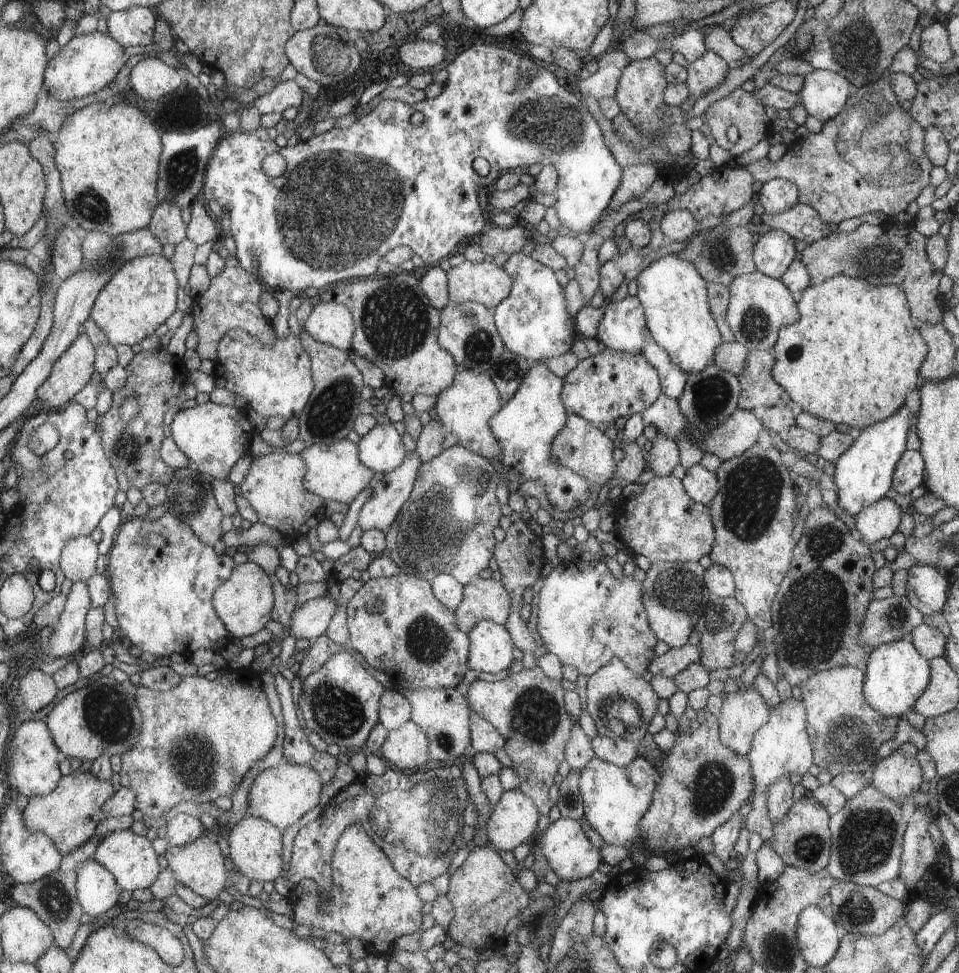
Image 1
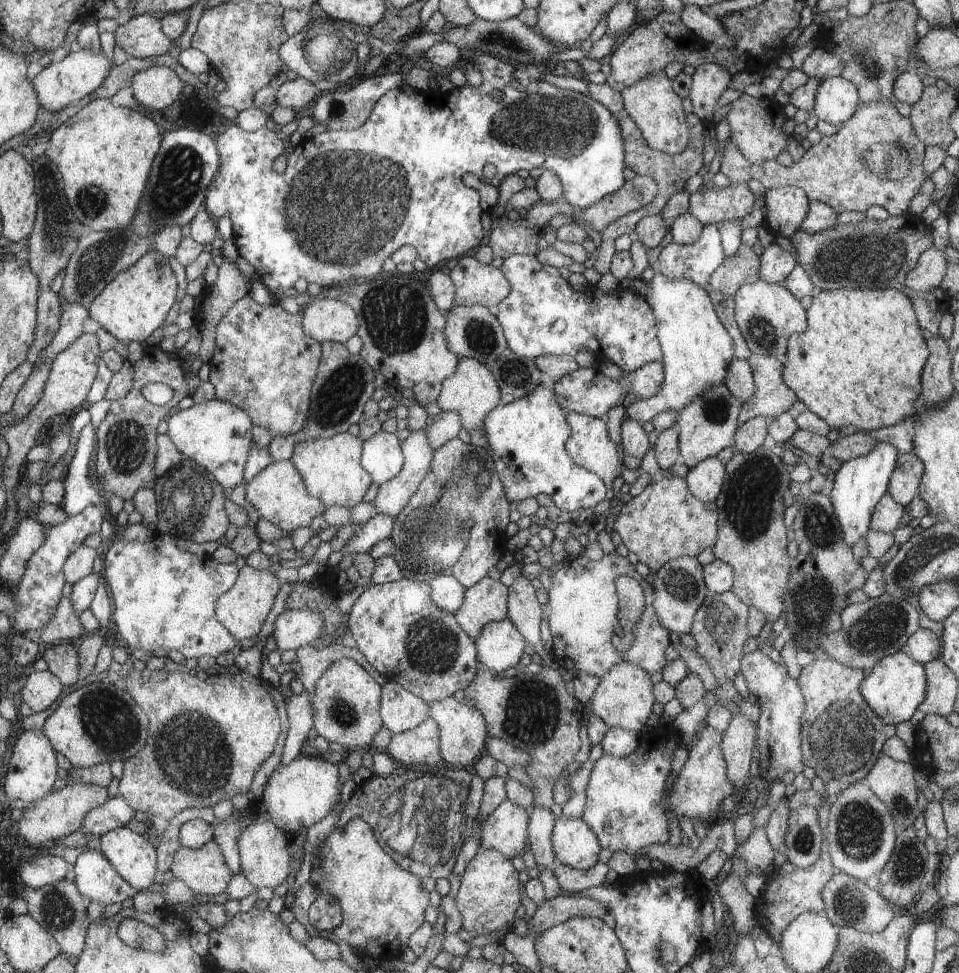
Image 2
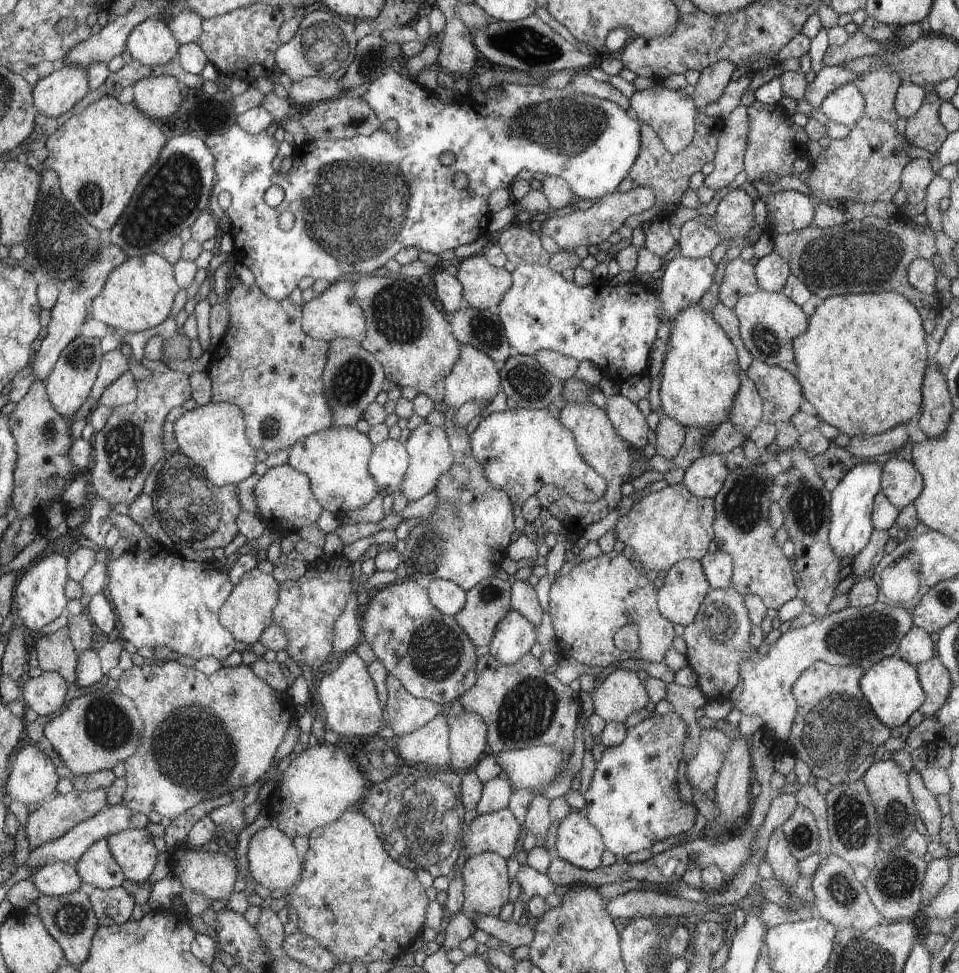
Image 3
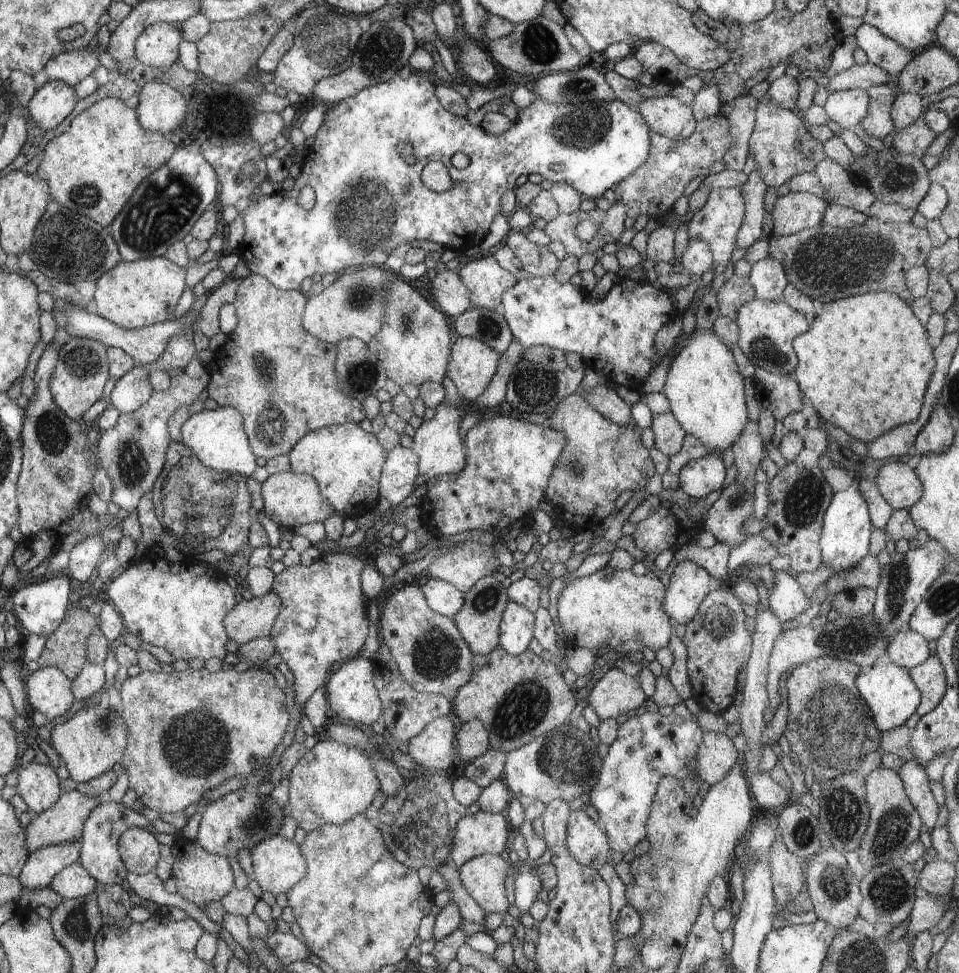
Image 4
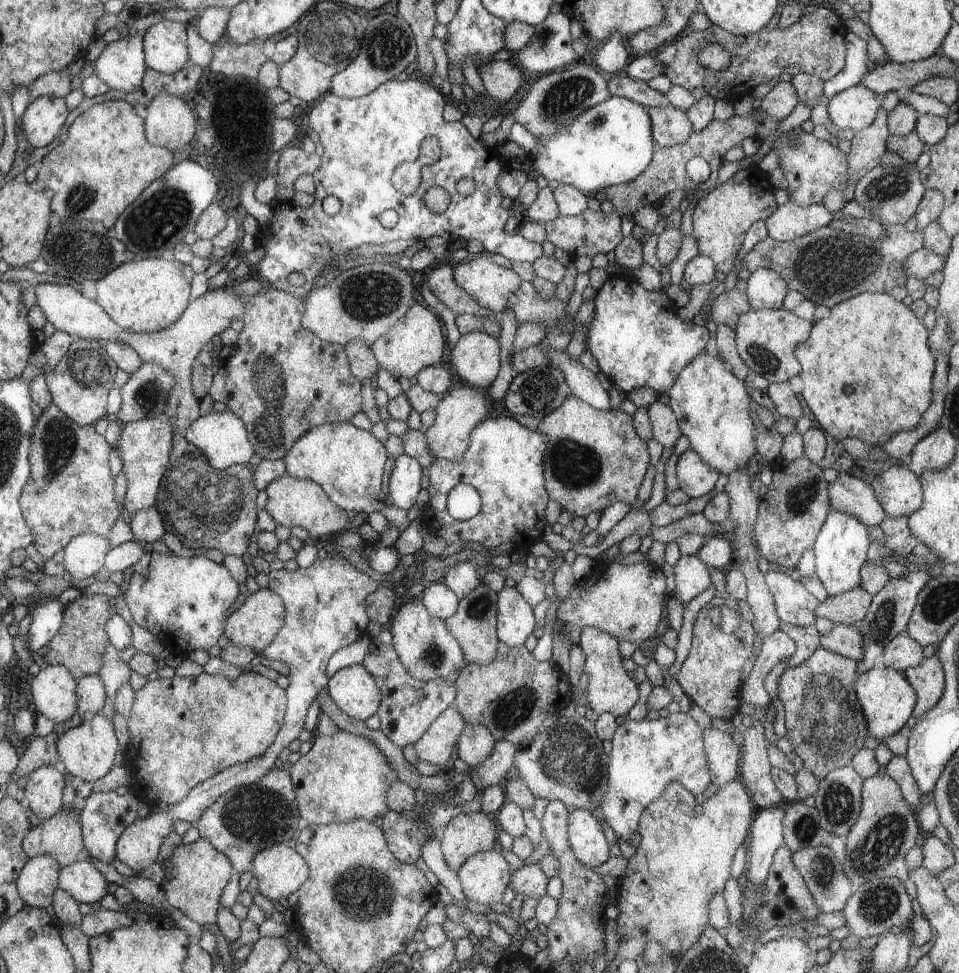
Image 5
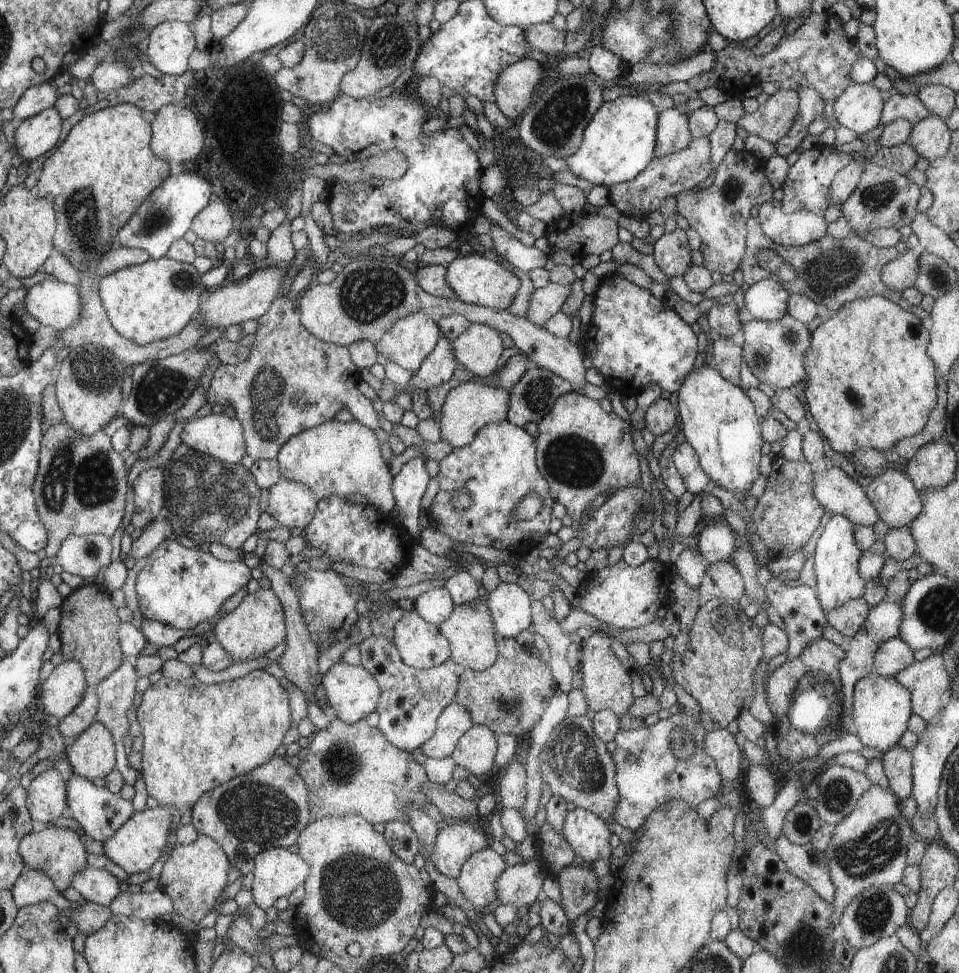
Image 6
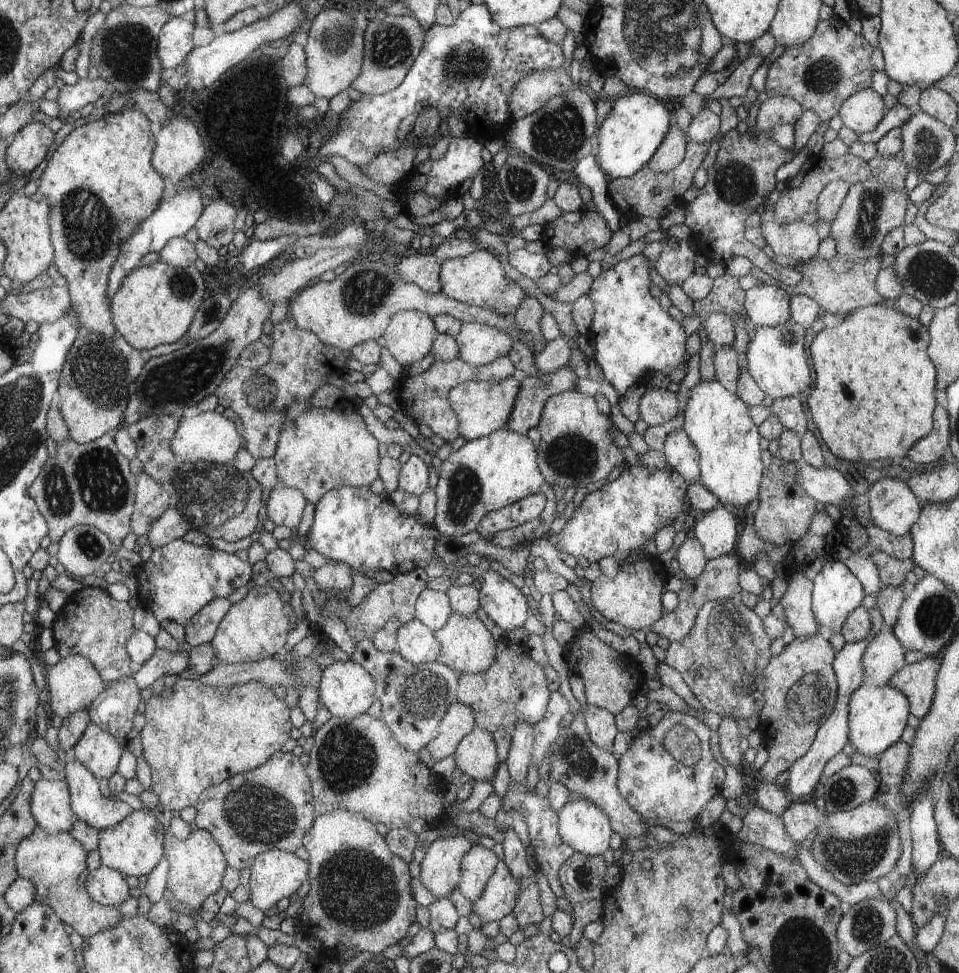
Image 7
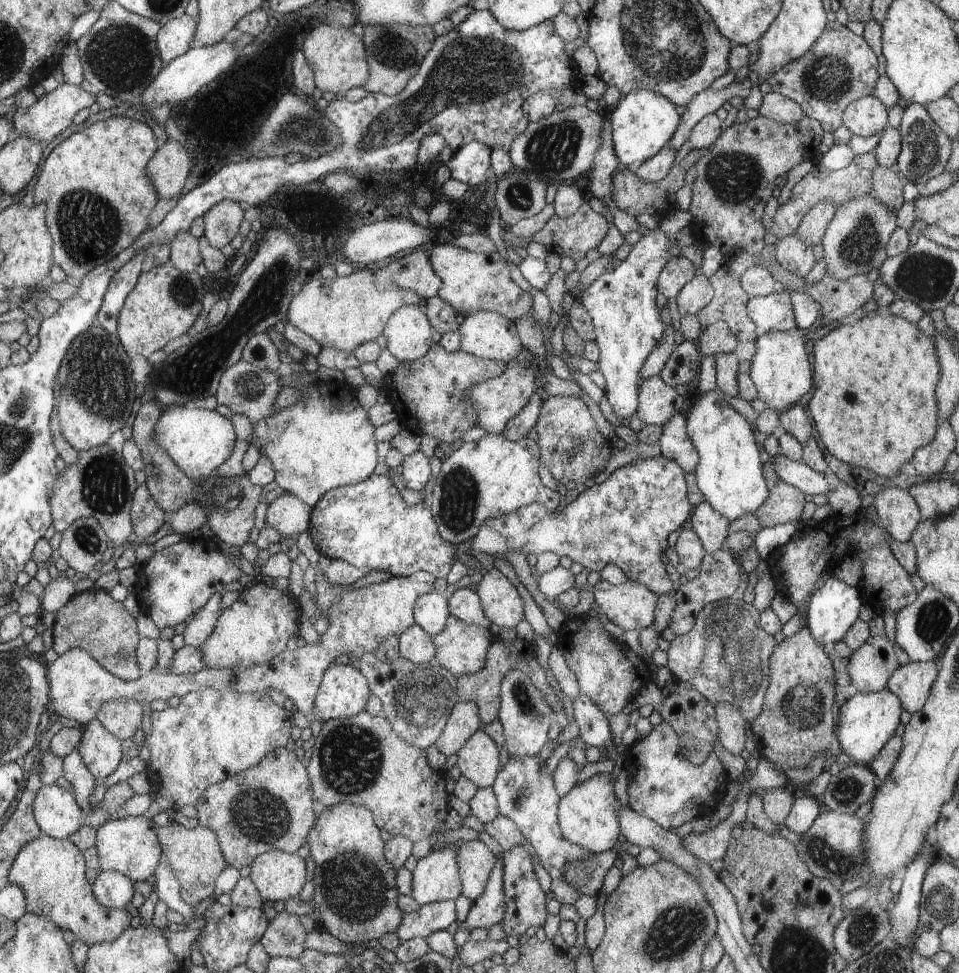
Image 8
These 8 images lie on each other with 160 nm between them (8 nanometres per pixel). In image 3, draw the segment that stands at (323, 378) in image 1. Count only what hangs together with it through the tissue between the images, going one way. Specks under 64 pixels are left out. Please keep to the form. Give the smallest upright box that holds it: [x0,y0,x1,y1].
[322,338,385,428]

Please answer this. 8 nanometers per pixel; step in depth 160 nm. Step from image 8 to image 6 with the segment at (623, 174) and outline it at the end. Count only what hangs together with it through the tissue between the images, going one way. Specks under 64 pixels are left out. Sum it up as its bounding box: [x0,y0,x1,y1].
[608,138,712,218]

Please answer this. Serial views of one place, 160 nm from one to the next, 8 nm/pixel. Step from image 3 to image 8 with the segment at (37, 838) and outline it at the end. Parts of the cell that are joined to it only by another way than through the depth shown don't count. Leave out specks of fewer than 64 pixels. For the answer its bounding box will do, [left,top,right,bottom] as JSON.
[9,835,131,946]

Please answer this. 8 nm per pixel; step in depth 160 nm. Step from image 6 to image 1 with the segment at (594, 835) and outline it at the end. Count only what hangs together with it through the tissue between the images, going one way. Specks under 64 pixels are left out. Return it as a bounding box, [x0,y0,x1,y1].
[540,817,602,880]

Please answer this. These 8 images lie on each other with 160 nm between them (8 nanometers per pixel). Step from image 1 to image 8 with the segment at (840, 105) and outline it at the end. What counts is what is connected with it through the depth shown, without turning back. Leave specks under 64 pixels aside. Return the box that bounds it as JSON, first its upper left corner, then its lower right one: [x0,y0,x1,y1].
[843,95,889,137]

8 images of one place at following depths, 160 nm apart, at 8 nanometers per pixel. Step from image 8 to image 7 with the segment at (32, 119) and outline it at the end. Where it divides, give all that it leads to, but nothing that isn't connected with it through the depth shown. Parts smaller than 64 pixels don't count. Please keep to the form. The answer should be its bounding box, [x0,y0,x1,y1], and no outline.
[57,77,108,118]

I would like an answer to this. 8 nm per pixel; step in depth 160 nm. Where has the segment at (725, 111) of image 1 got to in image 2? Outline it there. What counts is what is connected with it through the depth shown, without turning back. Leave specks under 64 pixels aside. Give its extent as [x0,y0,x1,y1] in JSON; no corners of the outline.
[726,93,789,164]

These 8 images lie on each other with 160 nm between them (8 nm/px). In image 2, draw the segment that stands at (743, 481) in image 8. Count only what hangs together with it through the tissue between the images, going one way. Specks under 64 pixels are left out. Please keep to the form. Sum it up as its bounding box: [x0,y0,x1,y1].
[626,273,735,424]

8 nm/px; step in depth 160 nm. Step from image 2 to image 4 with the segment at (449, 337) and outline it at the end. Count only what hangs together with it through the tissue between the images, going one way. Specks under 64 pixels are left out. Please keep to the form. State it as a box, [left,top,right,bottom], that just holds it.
[454,306,514,354]

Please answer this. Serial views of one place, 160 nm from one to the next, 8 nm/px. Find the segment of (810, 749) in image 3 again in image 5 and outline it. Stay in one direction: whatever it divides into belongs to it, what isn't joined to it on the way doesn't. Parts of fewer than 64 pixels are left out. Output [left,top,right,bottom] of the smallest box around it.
[776,646,869,781]

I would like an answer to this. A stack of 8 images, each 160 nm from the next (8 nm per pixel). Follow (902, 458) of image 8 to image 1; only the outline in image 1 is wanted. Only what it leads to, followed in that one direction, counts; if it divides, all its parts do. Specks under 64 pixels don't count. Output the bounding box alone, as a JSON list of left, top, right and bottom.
[772,274,928,429]

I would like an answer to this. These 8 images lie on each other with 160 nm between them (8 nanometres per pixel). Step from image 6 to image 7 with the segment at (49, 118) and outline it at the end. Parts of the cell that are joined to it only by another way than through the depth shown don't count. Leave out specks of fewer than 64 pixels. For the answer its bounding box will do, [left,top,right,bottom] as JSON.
[7,121,54,174]

